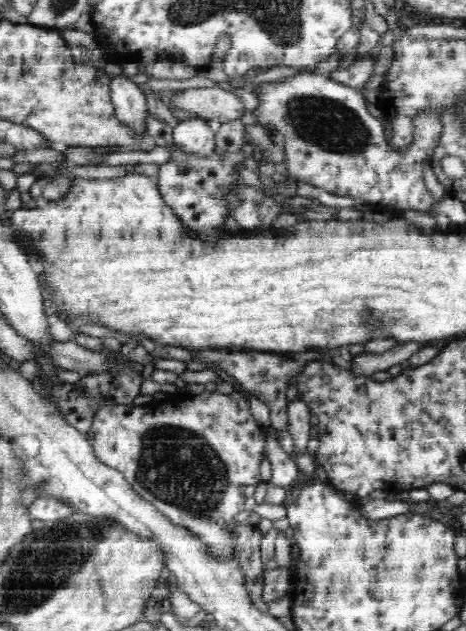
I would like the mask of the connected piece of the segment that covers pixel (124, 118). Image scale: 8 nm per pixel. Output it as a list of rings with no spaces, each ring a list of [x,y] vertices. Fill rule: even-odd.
[[[113,78],[110,81],[110,95],[115,117],[137,133],[147,135],[144,118],[150,112],[144,91],[132,80]]]

